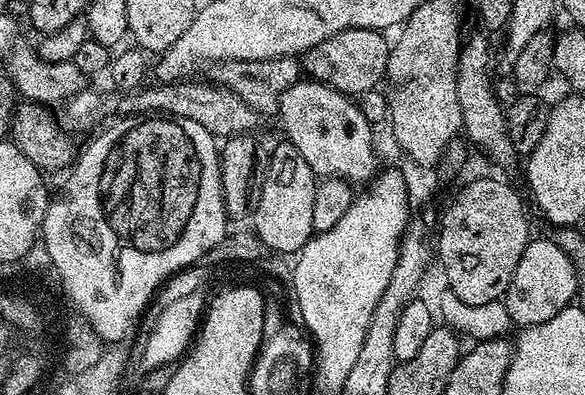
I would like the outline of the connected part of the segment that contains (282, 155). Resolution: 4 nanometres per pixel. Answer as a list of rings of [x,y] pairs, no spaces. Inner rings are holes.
[[[281,143],[272,149],[272,158],[268,161],[268,170],[263,170],[262,184],[254,201],[254,232],[276,255],[296,255],[304,244],[314,236],[314,195],[318,177],[313,173],[310,164],[302,155],[298,155],[298,147]]]

